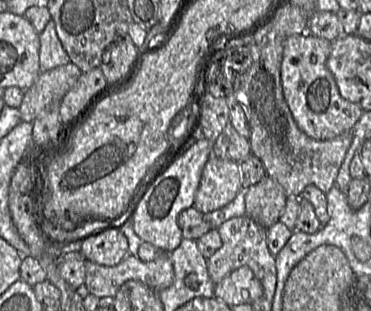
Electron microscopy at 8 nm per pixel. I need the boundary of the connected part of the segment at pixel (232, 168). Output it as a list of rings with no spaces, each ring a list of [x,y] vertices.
[[[212,152],[203,169],[193,207],[202,214],[210,213],[230,203],[241,189],[239,163],[220,159]]]

